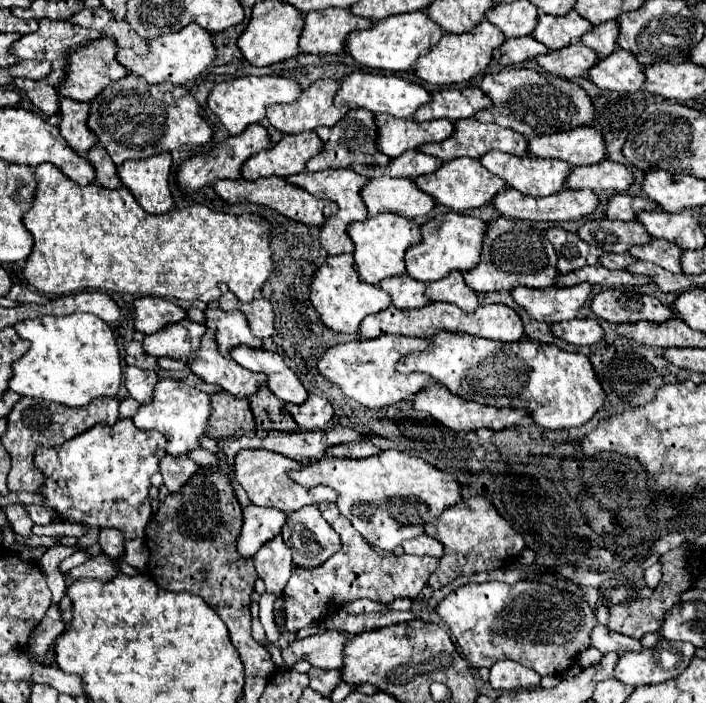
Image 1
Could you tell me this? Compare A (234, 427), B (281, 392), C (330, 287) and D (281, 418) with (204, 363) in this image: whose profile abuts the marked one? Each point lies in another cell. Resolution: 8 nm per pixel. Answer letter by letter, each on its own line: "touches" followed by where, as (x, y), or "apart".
A: touches (233, 396)
B: touches (249, 369)
C: apart
D: touches (255, 390)

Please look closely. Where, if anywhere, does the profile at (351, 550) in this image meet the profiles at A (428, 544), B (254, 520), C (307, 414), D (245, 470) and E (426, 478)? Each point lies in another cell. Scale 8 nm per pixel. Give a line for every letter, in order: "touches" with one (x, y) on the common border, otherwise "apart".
A: touches (422, 555)
B: apart
C: apart
D: touches (325, 500)
E: touches (352, 525)

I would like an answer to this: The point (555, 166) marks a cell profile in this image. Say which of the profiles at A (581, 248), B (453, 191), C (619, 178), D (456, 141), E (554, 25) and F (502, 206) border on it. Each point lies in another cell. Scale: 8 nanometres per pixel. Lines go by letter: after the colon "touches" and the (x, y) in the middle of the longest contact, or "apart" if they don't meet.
A: apart
B: touches (492, 173)
C: touches (566, 177)
D: touches (504, 152)
E: apart
F: touches (533, 195)

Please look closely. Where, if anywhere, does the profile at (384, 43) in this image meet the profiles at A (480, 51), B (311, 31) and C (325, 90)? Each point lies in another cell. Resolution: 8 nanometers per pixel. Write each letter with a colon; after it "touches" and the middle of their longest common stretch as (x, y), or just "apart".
A: touches (428, 51)
B: touches (353, 30)
C: apart

